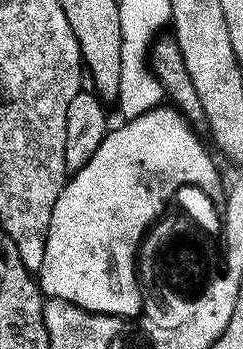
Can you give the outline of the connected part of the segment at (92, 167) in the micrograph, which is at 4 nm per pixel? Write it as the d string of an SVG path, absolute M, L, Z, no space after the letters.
M159 106L143 116L127 119L115 132L114 129L107 131L96 154L92 154L90 161L67 179L60 198L56 198L46 235L44 262L36 273L43 297L70 302L78 308L105 316L134 318L139 315L144 297L143 289L138 286L140 277L133 268L135 245L140 245L138 238L144 234L144 226L158 213L164 198L193 186L208 194L215 204L222 206L226 203L227 189L224 184L222 188L222 176L210 157L211 149L206 149L190 128L193 128L191 121L177 108Z

